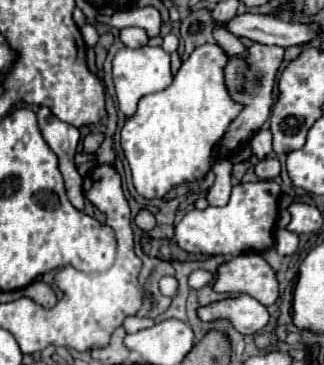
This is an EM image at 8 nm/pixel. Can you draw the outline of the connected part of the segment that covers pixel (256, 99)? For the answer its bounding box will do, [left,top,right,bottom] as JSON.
[217,44,283,154]

